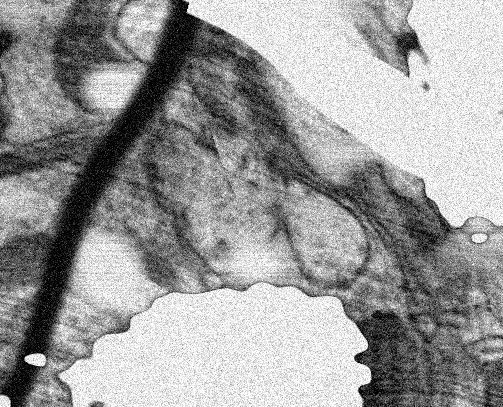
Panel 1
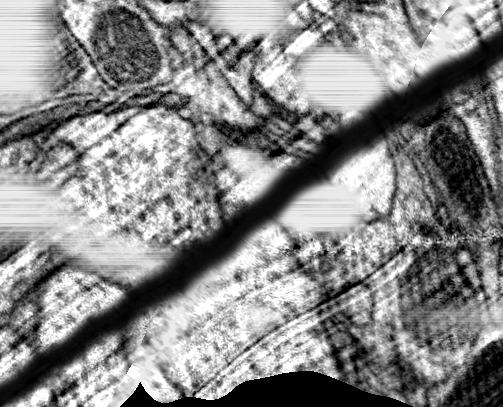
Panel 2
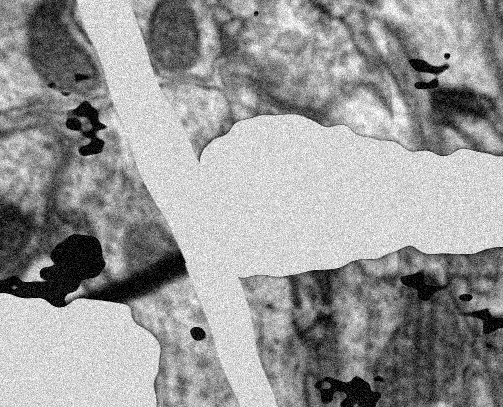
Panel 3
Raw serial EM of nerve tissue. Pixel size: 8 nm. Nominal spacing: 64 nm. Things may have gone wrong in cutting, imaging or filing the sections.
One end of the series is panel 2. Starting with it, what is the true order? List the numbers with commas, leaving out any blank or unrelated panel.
2, 1, 3

